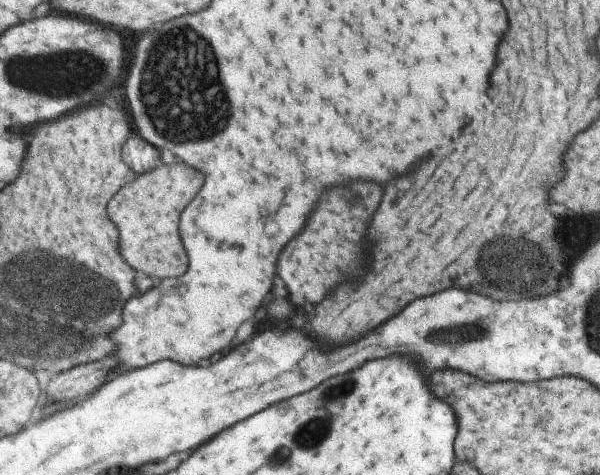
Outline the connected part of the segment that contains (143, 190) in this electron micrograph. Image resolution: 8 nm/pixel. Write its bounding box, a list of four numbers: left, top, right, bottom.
[109,163,203,279]

